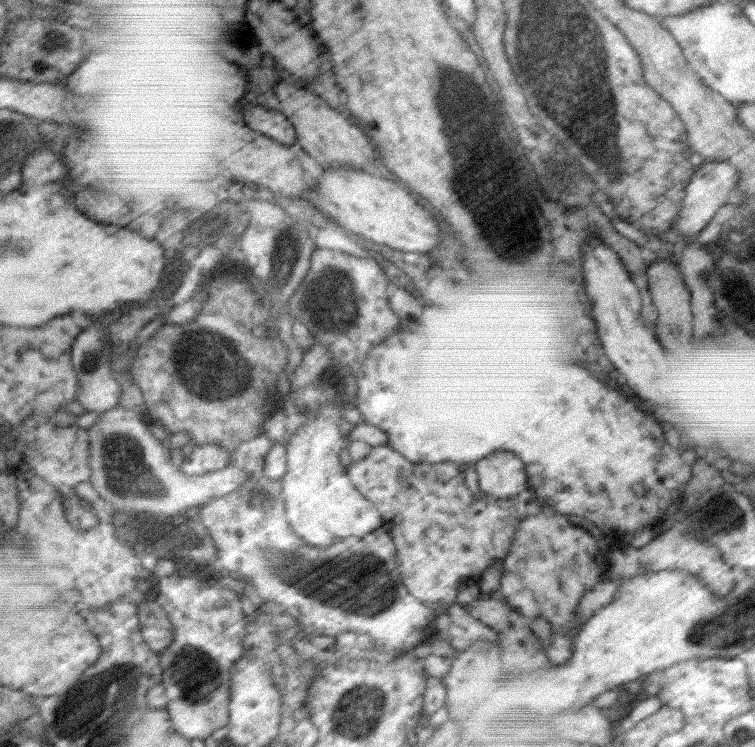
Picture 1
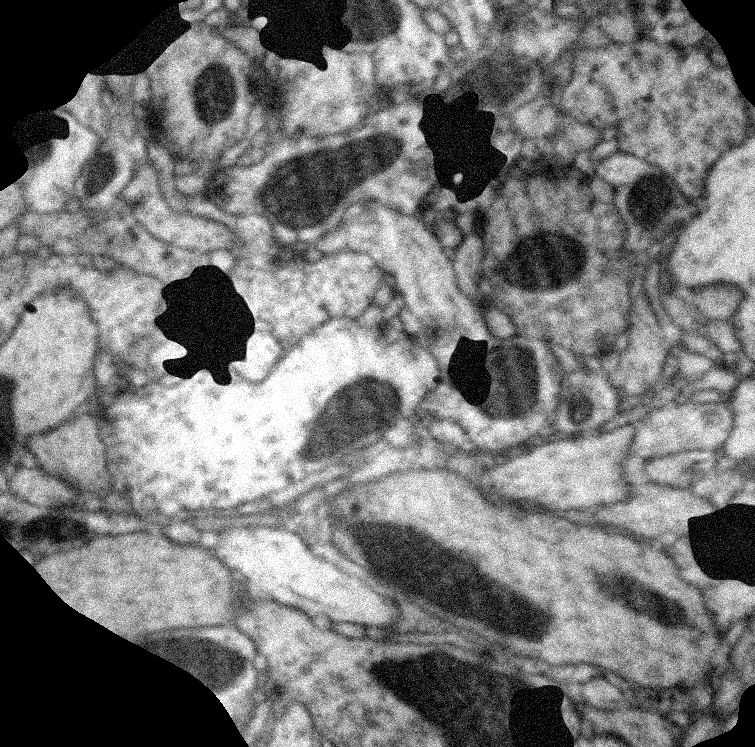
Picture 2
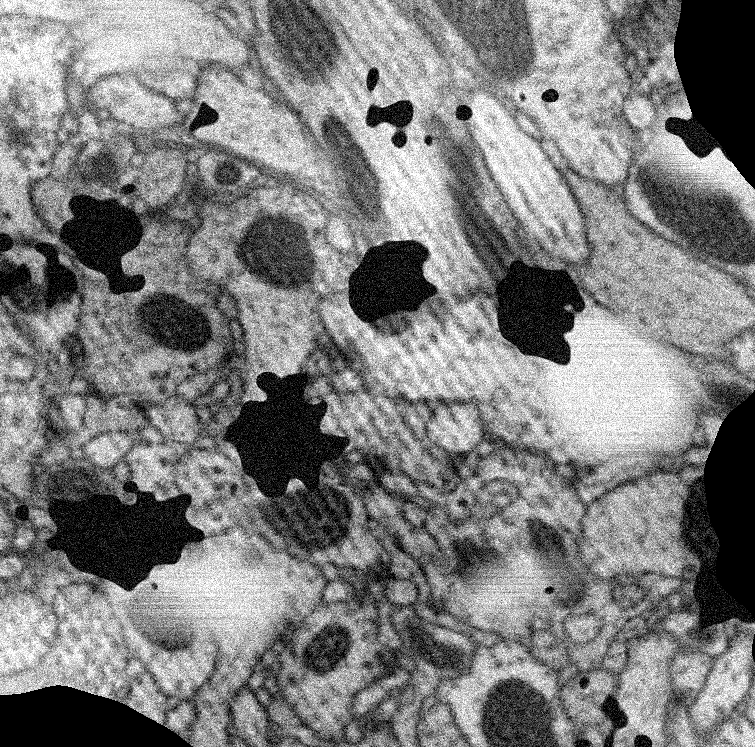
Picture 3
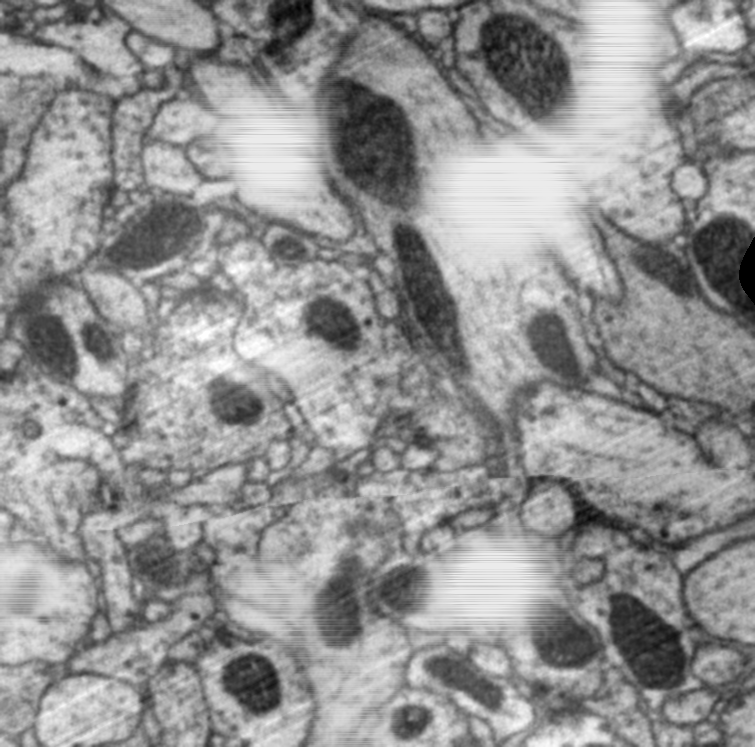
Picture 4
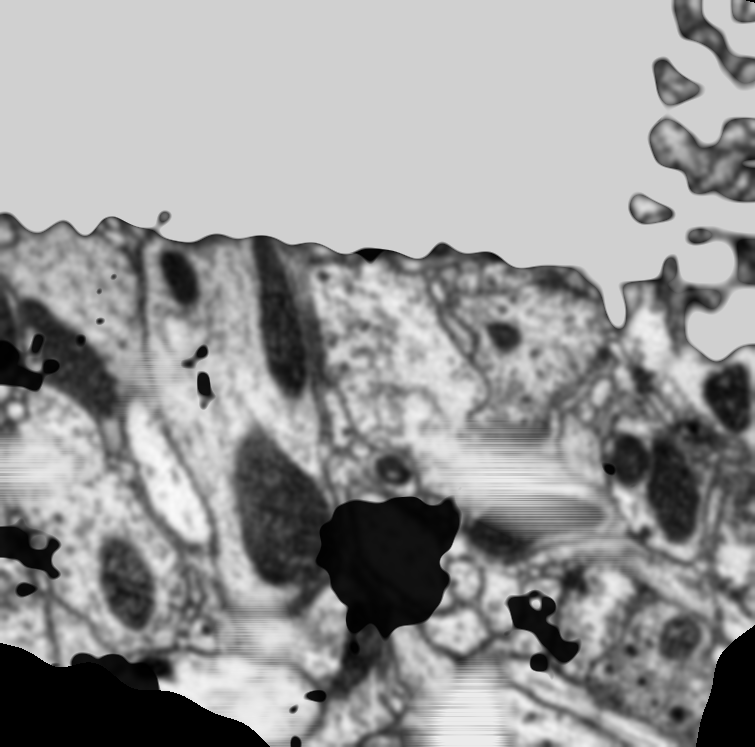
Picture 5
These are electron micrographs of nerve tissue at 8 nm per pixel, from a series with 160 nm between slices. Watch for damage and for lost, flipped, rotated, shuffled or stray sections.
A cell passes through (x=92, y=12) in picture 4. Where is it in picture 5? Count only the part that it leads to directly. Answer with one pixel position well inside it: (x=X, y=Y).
(x=527, y=723)

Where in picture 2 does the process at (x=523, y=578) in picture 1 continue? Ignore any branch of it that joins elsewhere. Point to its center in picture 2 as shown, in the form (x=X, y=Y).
(x=123, y=306)

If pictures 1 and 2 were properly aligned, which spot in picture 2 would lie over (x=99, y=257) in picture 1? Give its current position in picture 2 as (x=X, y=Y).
(x=706, y=261)

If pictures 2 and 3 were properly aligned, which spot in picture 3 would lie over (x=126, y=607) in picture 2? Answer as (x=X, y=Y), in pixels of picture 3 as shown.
(x=705, y=292)

